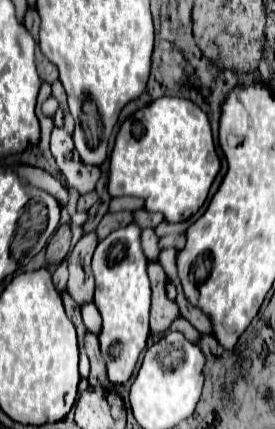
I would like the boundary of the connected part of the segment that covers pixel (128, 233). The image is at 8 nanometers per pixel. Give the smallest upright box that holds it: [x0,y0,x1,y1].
[93,223,151,383]

